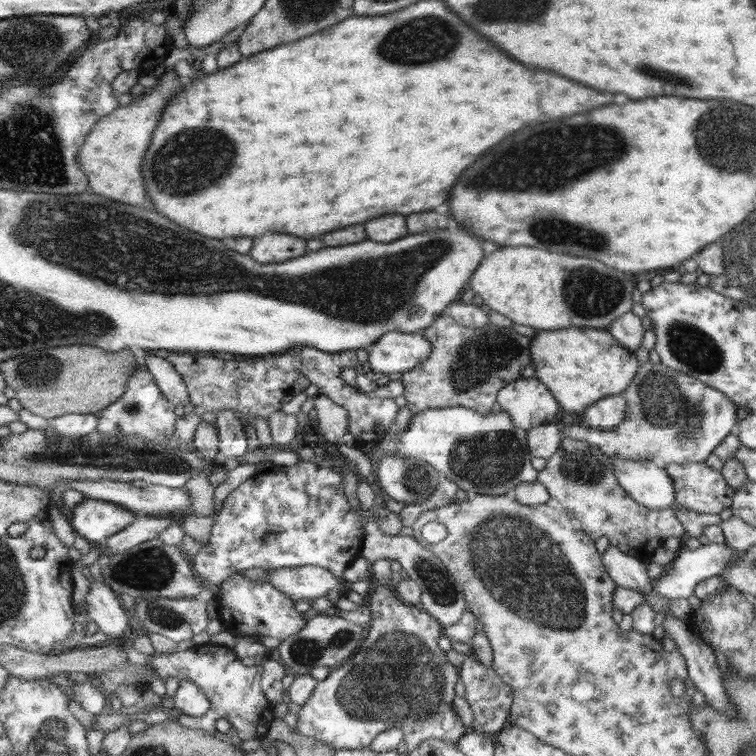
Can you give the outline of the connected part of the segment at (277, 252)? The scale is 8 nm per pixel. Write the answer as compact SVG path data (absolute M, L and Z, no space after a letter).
M273 232L257 238L249 255L261 263L281 263L303 254L307 254L307 240Z

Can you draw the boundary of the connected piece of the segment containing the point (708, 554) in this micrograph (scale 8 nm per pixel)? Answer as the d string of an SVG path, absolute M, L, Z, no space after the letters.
M709 543L707 545L699 545L694 550L680 547L677 556L673 559L670 564L664 568L664 572L658 577L658 579L652 580L651 592L657 592L656 596L663 598L664 600L675 600L675 599L686 599L692 600L692 591L695 585L709 577L719 577L723 574L723 569L739 557L739 551L735 551L725 544Z

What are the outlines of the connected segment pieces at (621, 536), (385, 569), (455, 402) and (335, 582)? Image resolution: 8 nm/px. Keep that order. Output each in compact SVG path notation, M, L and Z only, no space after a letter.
M567 436L563 438L561 446L553 454L553 457L548 459L548 462L548 468L539 472L537 481L549 489L552 498L568 510L571 518L574 518L583 531L587 531L587 534L591 535L591 538L599 540L599 538L605 536L609 539L611 545L615 545L616 549L645 562L648 561L653 549L662 545L665 538L673 536L673 538L683 539L686 536L681 521L675 515L675 508L647 510L647 507L643 506L642 503L635 502L619 486L613 458L604 454L599 447L591 446L589 442L581 442L581 440L575 440L575 438Z
M383 558L383 560L375 561L371 567L371 573L372 587L367 597L367 603L371 611L371 622L369 623L370 630L368 635L353 657L350 657L349 660L345 661L338 669L331 672L329 678L317 684L317 688L315 692L313 692L313 696L309 698L309 702L307 702L306 705L303 704L298 712L299 722L295 727L295 731L316 738L319 741L326 742L331 748L335 749L363 750L371 746L373 738L375 738L379 732L385 732L385 730L391 730L391 728L399 728L404 734L403 739L397 745L397 750L401 754L410 755L419 745L422 745L423 742L430 739L441 739L447 742L453 742L457 745L457 742L462 740L463 736L466 736L467 732L471 731L471 728L461 721L461 715L459 715L457 709L455 709L455 696L457 696L457 694L455 694L455 686L457 686L457 682L459 682L460 671L457 667L453 666L451 662L447 661L445 650L441 650L441 646L439 646L439 638L444 635L445 627L437 618L433 617L429 611L403 602L398 596L397 591L391 588L391 584L393 584L391 582L391 576L393 576L393 572L391 571L391 559Z
M444 314L421 334L434 344L434 354L421 367L411 370L411 372L403 372L401 378L401 382L406 387L404 397L413 415L419 414L423 410L429 410L429 408L443 409L456 406L464 406L484 415L491 413L493 406L498 403L499 392L518 377L521 378L521 372L532 366L534 360L531 356L533 337L523 336L511 328L501 328L501 326L491 323L485 329L473 329L461 326L451 316Z
M311 565L269 569L268 580L294 600L327 597L327 592L343 586L341 577L331 570Z

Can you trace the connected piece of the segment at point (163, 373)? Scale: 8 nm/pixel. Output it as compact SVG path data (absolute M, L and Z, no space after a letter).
M146 356L145 368L151 371L155 381L165 397L175 405L182 405L190 402L189 390L175 366L161 356Z

